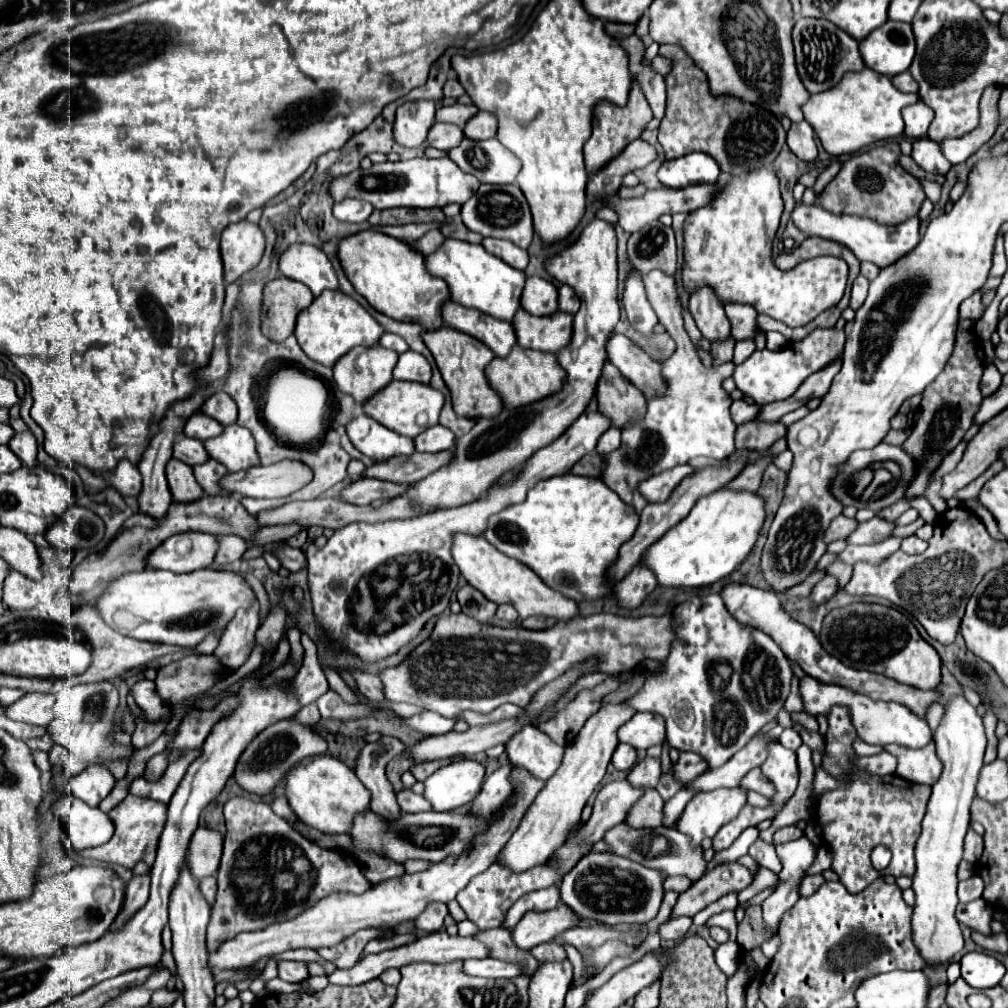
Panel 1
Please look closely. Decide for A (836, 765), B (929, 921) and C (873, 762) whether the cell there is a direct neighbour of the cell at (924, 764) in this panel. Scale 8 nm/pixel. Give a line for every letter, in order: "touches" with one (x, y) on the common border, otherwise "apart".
A: touches (916, 782)
B: touches (939, 760)
C: touches (896, 760)

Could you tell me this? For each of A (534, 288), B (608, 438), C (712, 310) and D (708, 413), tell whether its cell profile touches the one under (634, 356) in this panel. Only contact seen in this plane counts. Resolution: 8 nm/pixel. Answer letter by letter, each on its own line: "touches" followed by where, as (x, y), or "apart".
A: apart
B: apart
C: apart
D: touches (664, 381)

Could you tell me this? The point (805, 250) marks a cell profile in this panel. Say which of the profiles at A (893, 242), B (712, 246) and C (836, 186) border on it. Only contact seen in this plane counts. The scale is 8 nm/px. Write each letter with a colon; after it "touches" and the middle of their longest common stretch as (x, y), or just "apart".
A: touches (838, 243)
B: touches (813, 257)
C: apart

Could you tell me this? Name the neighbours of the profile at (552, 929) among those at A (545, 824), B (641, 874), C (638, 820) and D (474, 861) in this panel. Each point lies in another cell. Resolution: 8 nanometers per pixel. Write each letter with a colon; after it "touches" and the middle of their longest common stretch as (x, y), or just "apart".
A: apart
B: touches (570, 909)
C: apart
D: apart

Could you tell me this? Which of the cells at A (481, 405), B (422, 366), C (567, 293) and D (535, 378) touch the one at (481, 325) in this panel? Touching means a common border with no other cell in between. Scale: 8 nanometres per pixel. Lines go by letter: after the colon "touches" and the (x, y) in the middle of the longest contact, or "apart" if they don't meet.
A: touches (473, 337)
B: apart
C: apart
D: touches (507, 355)

